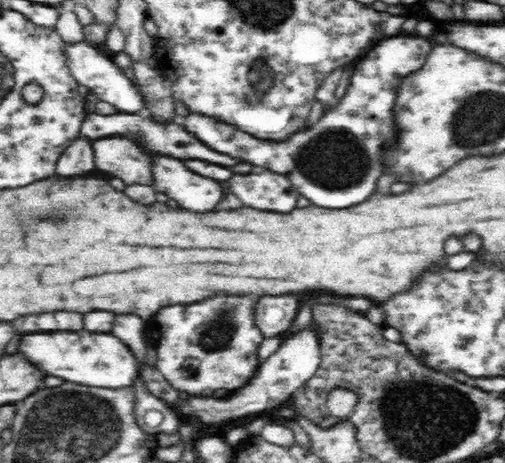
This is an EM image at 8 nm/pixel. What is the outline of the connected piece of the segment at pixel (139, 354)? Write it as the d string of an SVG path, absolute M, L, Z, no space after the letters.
M117 315L113 321L111 333L131 349L131 353L137 359L139 373L143 373L143 367L147 363L147 345L143 339L143 319L139 319L137 315Z

